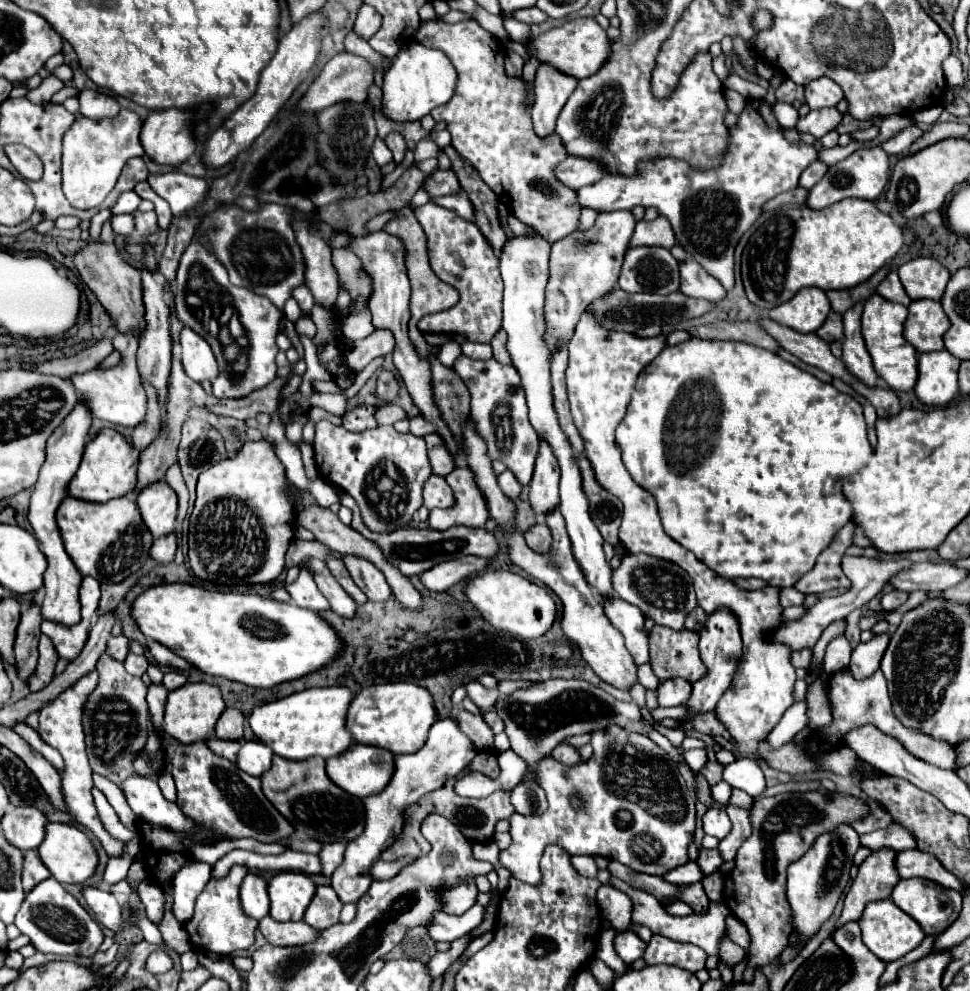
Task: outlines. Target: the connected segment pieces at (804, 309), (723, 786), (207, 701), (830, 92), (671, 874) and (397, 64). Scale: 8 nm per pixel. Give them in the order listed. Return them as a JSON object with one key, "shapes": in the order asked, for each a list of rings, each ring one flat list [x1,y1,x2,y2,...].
{"shapes":[[[806,288,798,290,790,302,784,302,782,306,770,310,770,318,798,332,816,332,818,326,822,326,826,320,828,312,830,302,826,294,818,288]],[[718,782,716,786,712,786,712,796,716,798,716,802,718,804,728,804,728,800,730,800,730,792,732,792,732,786,728,784,728,782]],[[188,682,182,688,172,690,168,694,164,732,182,744,194,744,200,740,208,740,214,734,214,726,216,726,224,708,226,706,224,706,224,700,222,700,218,686,204,684,204,682,194,682,194,684]],[[818,78,806,86,806,104,812,110,836,106,842,98,842,88,836,82,830,82,830,78]],[[686,862,682,866,676,866,672,870,668,870,666,874,662,874,662,878,674,886,684,886,684,884,694,884,702,880,702,872,698,870,698,864,694,862]],[[408,42,402,46,392,66,384,72,382,82,382,114,392,122,414,122,422,120,436,106,446,104,454,94,456,72,446,54,426,48,418,42]]]}

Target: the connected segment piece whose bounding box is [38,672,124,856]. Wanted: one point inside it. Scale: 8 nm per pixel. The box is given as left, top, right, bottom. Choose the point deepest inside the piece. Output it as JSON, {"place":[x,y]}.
{"place":[60,723]}

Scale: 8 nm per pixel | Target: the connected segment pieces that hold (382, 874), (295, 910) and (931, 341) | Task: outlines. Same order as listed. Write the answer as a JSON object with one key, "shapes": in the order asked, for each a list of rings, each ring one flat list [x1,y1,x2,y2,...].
{"shapes":[[[400,858,394,862,376,860,374,866,370,866,370,876,372,880,390,880,394,878,394,874,398,874,398,870,402,870,402,866,410,866,410,862,416,862,416,860,414,858]],[[280,872,270,880,270,916,278,922,302,920,310,900,316,894,316,884,302,872]],[[914,300,908,306,910,314,906,320,904,336,922,354,944,350,942,336,950,328,950,320,942,310,940,302,934,300]]]}

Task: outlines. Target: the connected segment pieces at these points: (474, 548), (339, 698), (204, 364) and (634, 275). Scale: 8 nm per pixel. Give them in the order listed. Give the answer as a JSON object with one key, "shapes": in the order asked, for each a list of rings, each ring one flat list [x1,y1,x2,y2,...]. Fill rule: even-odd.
{"shapes":[[[342,492,342,506,348,506,354,512,354,520,352,520,352,528,360,530,360,534,366,540,372,540,374,544,380,546,380,550,386,554,386,558,390,558,390,562,394,562,400,570,400,574,406,576,414,576,414,574,422,574,424,570,430,570,432,566,446,562,446,560,454,560,458,556,482,556,482,558,490,558,496,554,498,544,494,534,486,532,484,528,466,528,466,526,454,526,450,530,438,532,438,530,430,530,430,528,410,528,404,526,402,530,394,530,390,534,374,534,372,530,366,530,358,504,354,502,354,498,350,498,350,494]],[[344,686,332,688,310,688,290,694,282,700,256,706,250,716,254,734,272,748,274,754,288,760,306,760,312,756,338,756,348,750,354,740,346,730,346,712,352,702,352,692]],[[184,326,180,332,180,346,182,346,184,370,192,380,196,382,216,380,218,368,212,348,200,334,194,334,194,330]],[[630,248,618,286,626,292,672,294,680,286,678,260,666,248]]]}

